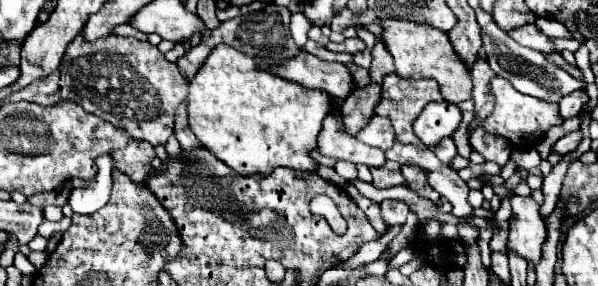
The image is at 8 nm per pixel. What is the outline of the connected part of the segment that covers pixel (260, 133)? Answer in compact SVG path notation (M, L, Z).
M218 45L190 81L188 99L188 121L192 133L238 175L270 175L276 167L288 167L296 173L314 173L318 169L318 163L310 153L318 147L316 139L322 123L334 109L334 101L328 93L310 91L302 85L284 81L266 69L258 69L256 59L230 49L230 45Z

